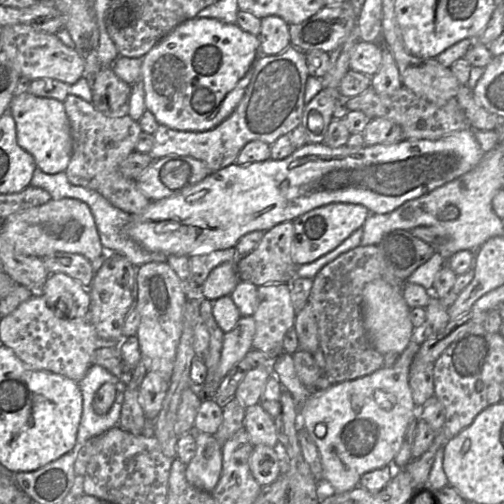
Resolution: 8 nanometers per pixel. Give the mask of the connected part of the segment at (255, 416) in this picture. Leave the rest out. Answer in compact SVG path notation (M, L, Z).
M257 404L246 408L244 428L247 431L253 447L266 445L275 448L278 438L274 419Z

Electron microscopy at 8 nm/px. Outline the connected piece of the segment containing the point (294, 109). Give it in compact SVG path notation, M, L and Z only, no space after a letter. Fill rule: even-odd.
M293 46L277 55L260 55L244 96L226 119L202 132L180 131L160 124L148 154L153 160L168 155L190 156L202 161L212 172L227 167L235 163L248 142L260 140L271 145L301 124L308 76L305 52Z

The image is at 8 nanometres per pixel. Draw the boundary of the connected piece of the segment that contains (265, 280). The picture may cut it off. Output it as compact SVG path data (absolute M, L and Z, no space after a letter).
M293 221L279 223L266 231L254 250L238 257L235 265L240 281L257 287L291 282L296 277L296 264L291 257L293 239Z

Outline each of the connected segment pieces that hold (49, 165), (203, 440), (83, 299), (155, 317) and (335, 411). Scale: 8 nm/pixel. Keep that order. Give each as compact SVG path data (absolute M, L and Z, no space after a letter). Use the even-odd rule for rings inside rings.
M27 91L13 97L8 112L16 123L18 145L34 157L37 167L47 174L64 172L72 157L71 126L64 103Z
M195 427L187 434L192 434L196 451L192 460L186 465L186 479L193 487L212 493L222 471L221 446L215 436L199 432Z
M52 273L38 293L59 318L88 319L91 296L76 279L64 273Z
M150 262L137 268L135 306L141 316L137 337L142 359L147 366L147 372L156 372L168 383L182 334L186 301L182 282L167 262Z
M414 336L408 347L392 367L379 369L355 380L331 385L322 393L311 393L299 409L300 426L303 427L318 449L323 479L334 493L344 493L358 486L361 476L388 466L398 454L410 421L417 415L409 386L409 368L418 352L419 345Z

